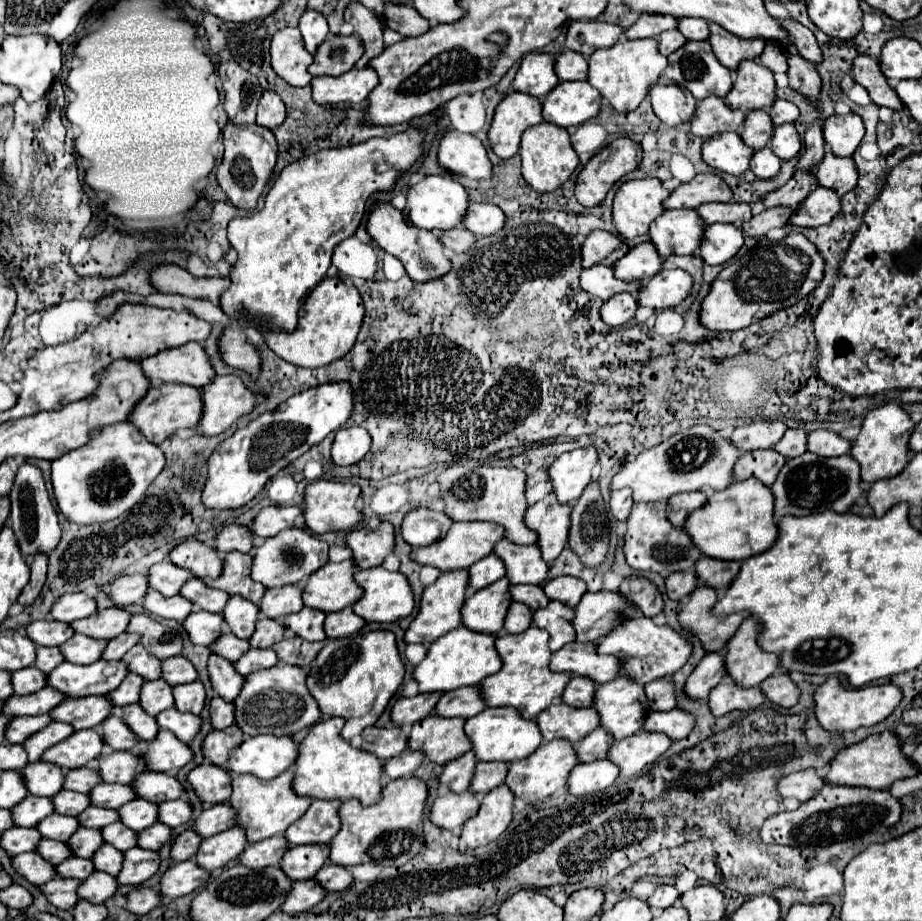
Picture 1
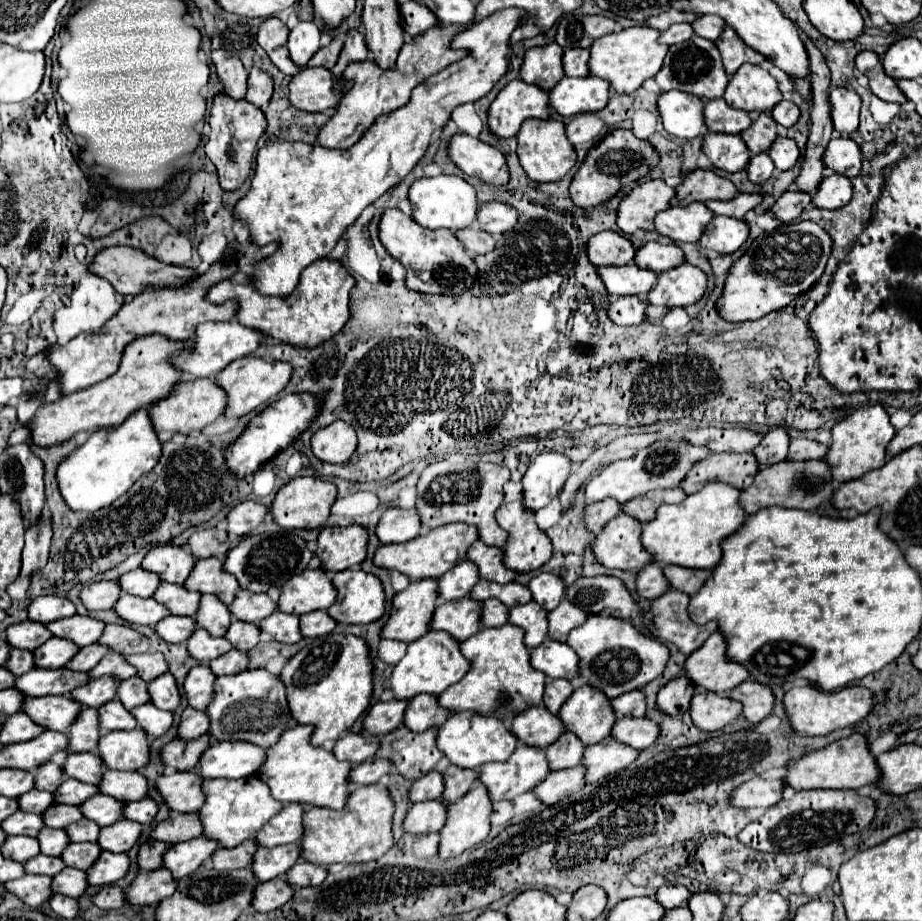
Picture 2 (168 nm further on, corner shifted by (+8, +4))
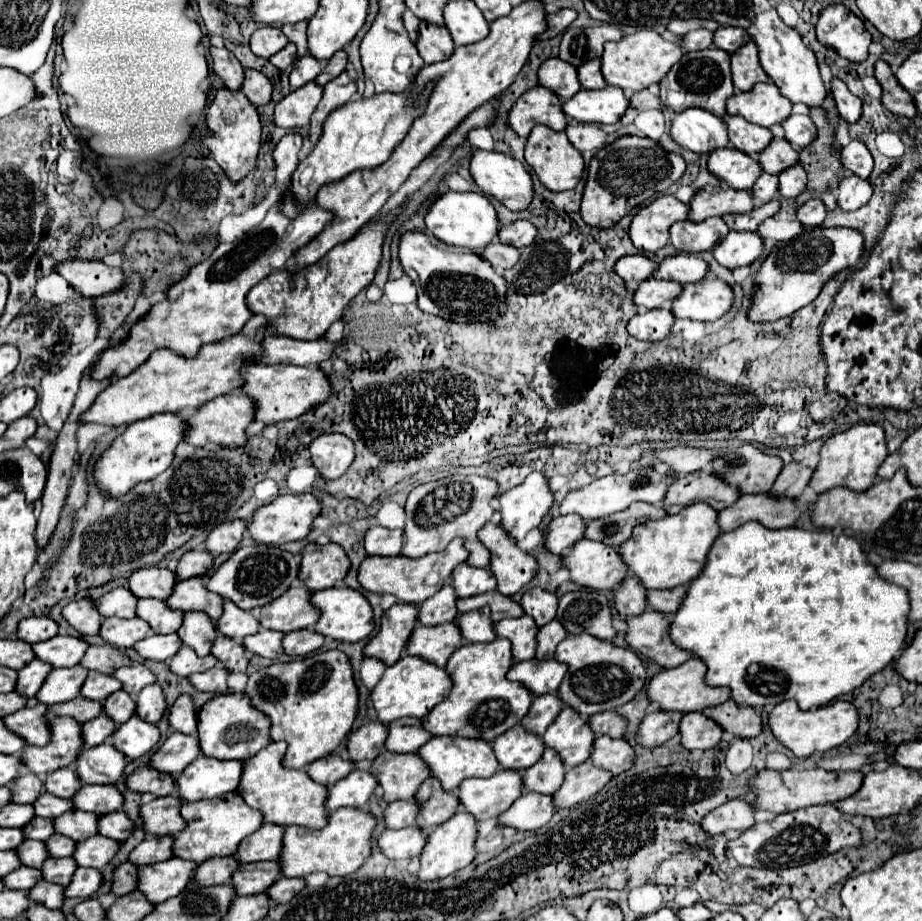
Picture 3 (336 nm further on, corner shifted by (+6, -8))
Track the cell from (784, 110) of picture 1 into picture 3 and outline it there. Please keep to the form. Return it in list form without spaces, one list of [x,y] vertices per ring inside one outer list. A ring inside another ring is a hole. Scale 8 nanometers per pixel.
[[[791,115],[783,121],[783,129],[785,129],[785,139],[795,147],[795,149],[803,149],[807,147],[813,139],[815,139],[815,125],[809,119],[809,115]]]

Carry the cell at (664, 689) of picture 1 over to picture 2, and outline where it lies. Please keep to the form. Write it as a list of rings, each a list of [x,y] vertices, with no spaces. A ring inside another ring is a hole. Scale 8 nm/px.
[[[633,691],[627,695],[619,695],[611,699],[613,713],[617,717],[643,717],[645,715],[645,695],[641,691]]]

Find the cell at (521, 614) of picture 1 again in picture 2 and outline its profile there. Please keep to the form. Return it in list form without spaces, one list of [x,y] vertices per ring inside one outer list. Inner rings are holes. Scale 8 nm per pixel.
[[[485,599],[481,603],[481,625],[483,627],[499,627],[507,623],[507,607],[499,603],[499,599]]]

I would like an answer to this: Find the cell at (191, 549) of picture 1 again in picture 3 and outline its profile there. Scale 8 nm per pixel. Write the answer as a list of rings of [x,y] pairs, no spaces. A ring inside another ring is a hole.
[[[145,567],[131,575],[129,589],[137,597],[169,599],[175,583],[177,583],[177,573],[173,573],[165,567]]]

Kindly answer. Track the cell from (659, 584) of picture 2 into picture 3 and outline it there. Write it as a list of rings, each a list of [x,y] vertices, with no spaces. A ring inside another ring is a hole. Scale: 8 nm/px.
[[[633,575],[625,577],[621,589],[615,593],[615,607],[621,617],[637,617],[647,609],[645,587],[641,587]]]

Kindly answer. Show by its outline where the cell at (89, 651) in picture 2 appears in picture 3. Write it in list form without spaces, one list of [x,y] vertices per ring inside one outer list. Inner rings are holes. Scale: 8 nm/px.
[[[75,665],[71,669],[53,669],[47,675],[43,687],[39,689],[37,701],[53,705],[53,703],[63,703],[63,701],[73,699],[75,695],[79,695],[79,691],[87,679],[87,673],[89,671],[79,665]]]

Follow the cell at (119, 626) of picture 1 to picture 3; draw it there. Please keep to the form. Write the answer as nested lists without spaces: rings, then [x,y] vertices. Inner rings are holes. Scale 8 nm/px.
[[[55,635],[53,639],[33,643],[33,651],[37,659],[51,663],[53,667],[75,667],[81,657],[89,649],[89,643],[81,637],[71,635]]]

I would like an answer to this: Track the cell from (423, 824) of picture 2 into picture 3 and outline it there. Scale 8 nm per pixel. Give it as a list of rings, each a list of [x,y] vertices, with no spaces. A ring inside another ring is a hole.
[[[403,827],[397,831],[387,829],[377,843],[383,849],[383,853],[389,855],[391,859],[411,859],[421,855],[425,839],[427,833],[421,831],[421,827]]]

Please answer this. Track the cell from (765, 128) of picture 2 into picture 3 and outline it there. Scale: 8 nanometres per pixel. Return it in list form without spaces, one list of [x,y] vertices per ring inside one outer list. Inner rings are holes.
[[[775,137],[773,143],[769,143],[769,147],[765,151],[757,153],[757,161],[761,163],[763,171],[777,175],[783,169],[795,165],[799,161],[799,157],[797,157],[797,151],[789,145],[789,141]]]

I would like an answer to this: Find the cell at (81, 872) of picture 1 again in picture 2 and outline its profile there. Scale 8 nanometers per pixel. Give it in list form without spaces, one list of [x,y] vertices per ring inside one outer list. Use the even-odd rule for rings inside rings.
[[[35,855],[29,861],[25,861],[25,873],[35,873],[35,875],[57,875],[63,871],[63,861],[59,857],[47,857],[47,855]]]

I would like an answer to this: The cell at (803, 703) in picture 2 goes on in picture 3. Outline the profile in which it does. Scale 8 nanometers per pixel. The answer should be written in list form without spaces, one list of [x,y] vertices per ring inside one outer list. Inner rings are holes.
[[[783,701],[779,703],[771,713],[769,713],[769,725],[773,735],[785,745],[789,747],[795,757],[811,757],[811,755],[821,755],[829,749],[839,747],[843,741],[847,741],[851,735],[857,733],[859,729],[859,711],[853,703],[849,701],[835,701],[831,705],[825,707],[817,707],[817,709],[809,709],[809,711],[801,711],[797,707],[797,703],[791,701]]]

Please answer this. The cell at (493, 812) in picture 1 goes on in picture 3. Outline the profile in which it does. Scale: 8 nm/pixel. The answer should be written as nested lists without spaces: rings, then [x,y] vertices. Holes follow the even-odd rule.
[[[467,811],[455,813],[449,821],[441,823],[429,833],[427,845],[421,853],[421,869],[417,871],[417,877],[423,881],[435,881],[467,867],[477,855],[475,843],[477,843],[477,819],[473,819],[473,815],[469,815]]]

